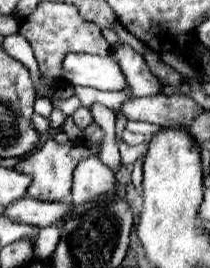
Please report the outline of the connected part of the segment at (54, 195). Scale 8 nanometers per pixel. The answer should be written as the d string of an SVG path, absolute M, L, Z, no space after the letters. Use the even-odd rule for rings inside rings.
M54 139L46 141L40 149L34 149L28 157L24 157L16 169L20 173L32 175L32 185L28 187L28 195L40 201L64 201L70 197L70 187L72 187L72 173L74 167L88 157L98 157L100 155L100 143L92 143L88 139L76 139L68 143L56 143Z

